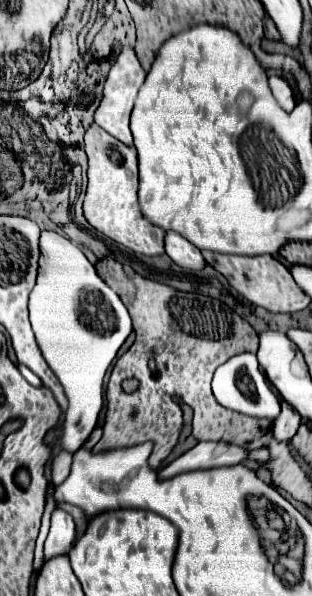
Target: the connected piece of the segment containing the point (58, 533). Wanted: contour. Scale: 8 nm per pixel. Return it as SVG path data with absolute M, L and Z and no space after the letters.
M57 508L55 514L51 516L51 530L43 548L45 562L55 556L69 554L69 550L75 546L75 540L77 540L77 526L73 516Z

